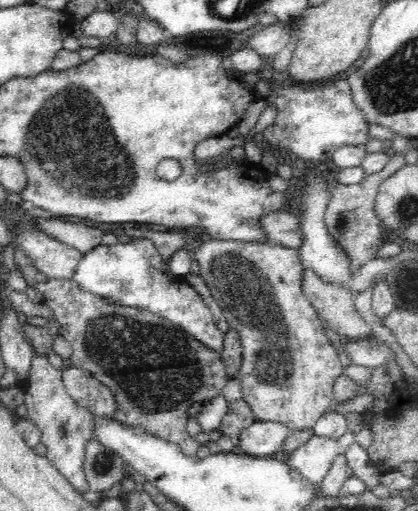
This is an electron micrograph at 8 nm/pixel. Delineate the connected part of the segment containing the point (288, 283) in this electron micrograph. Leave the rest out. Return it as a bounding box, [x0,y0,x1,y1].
[193,239,343,430]

